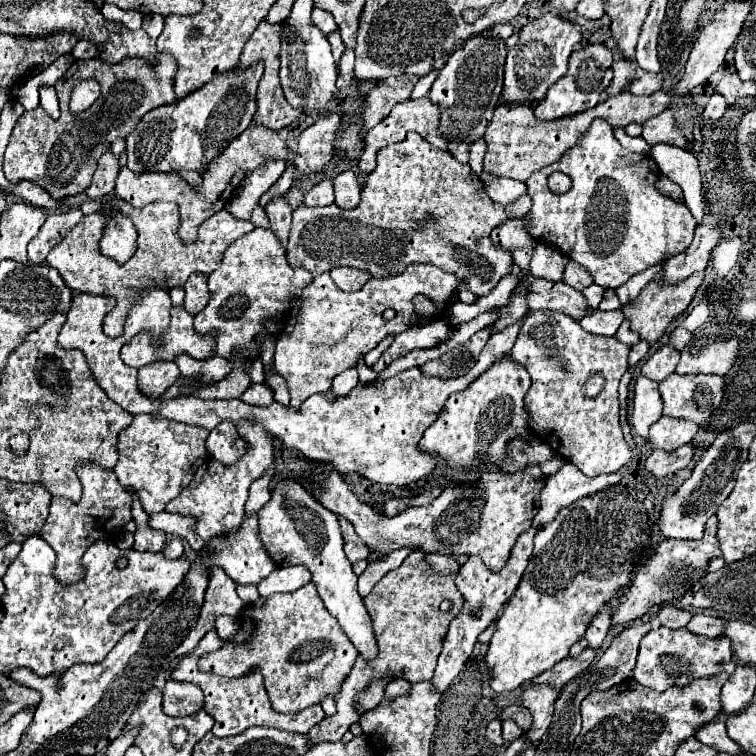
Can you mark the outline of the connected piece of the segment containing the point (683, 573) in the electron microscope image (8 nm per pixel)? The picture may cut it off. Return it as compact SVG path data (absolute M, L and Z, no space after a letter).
M716 516L706 522L704 536L700 540L664 540L652 552L650 558L634 572L630 586L624 590L618 602L618 610L612 614L612 626L628 626L634 620L640 620L654 606L668 604L680 598L684 592L694 590L700 578L706 574L708 560L722 556L716 540Z

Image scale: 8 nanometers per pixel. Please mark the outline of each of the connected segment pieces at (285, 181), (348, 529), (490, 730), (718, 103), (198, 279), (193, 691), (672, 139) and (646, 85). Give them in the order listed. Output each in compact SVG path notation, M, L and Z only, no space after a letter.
M288 160L288 168L284 171L278 181L261 196L259 205L264 208L266 204L275 197L284 195L293 185L293 182L296 179L295 176L296 173L293 162Z
M342 516L338 518L338 522L344 540L346 558L352 564L360 560L366 560L368 558L368 546L360 540L360 536L356 536L356 530L352 528L352 524Z
M496 718L492 720L488 726L486 726L486 740L492 742L494 746L502 746L504 740L502 740L502 722Z
M714 93L704 110L704 118L706 120L720 120L720 116L724 116L724 112L729 108L728 104L724 102L724 96L720 96L720 93Z
M192 274L186 280L186 284L184 284L184 290L186 290L184 308L190 314L198 314L200 310L204 310L206 304L208 304L208 300L210 300L206 280L208 280L208 276L204 276L204 274Z
M168 680L162 690L162 710L168 716L190 716L202 708L202 696L194 684Z
M667 108L659 115L648 119L642 124L641 137L651 146L656 143L667 143L686 149L686 137L676 126L671 108Z
M658 72L658 74L644 74L644 76L640 76L638 80L634 80L630 84L630 92L634 96L650 96L650 94L662 90L662 82L664 82L662 72Z

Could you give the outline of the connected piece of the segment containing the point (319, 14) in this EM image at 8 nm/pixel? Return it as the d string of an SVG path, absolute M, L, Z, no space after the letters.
M322 8L312 10L312 22L322 30L324 34L329 34L337 29L337 25L330 12L324 12Z

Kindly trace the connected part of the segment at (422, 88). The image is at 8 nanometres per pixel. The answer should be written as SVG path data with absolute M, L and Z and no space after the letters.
M438 64L438 66L434 66L434 68L432 68L432 72L430 72L428 76L424 76L424 78L420 78L420 80L418 80L418 84L416 84L414 92L412 92L412 98L422 98L422 96L426 96L426 94L428 94L428 90L430 90L432 82L434 82L434 80L436 80L436 76L438 76L438 70L440 70L440 64Z

